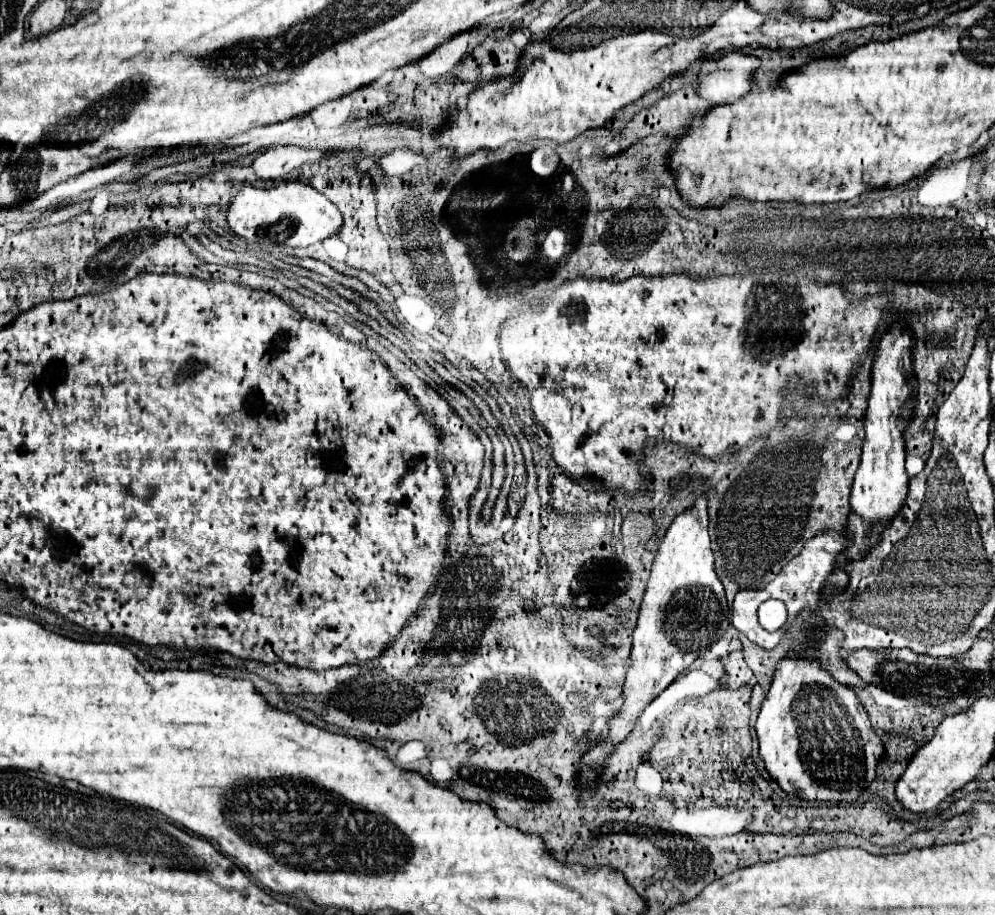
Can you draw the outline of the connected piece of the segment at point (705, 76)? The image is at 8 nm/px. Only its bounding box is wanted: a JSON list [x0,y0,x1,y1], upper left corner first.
[699,52,760,102]

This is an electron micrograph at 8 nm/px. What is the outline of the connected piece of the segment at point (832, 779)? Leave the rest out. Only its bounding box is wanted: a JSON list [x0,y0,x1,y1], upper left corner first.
[755,652,885,804]

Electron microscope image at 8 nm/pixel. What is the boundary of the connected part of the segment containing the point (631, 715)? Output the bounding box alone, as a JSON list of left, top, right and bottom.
[575,494,729,792]

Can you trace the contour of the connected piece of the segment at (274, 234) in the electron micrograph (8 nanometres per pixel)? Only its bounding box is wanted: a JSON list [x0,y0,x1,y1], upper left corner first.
[227,180,341,248]

